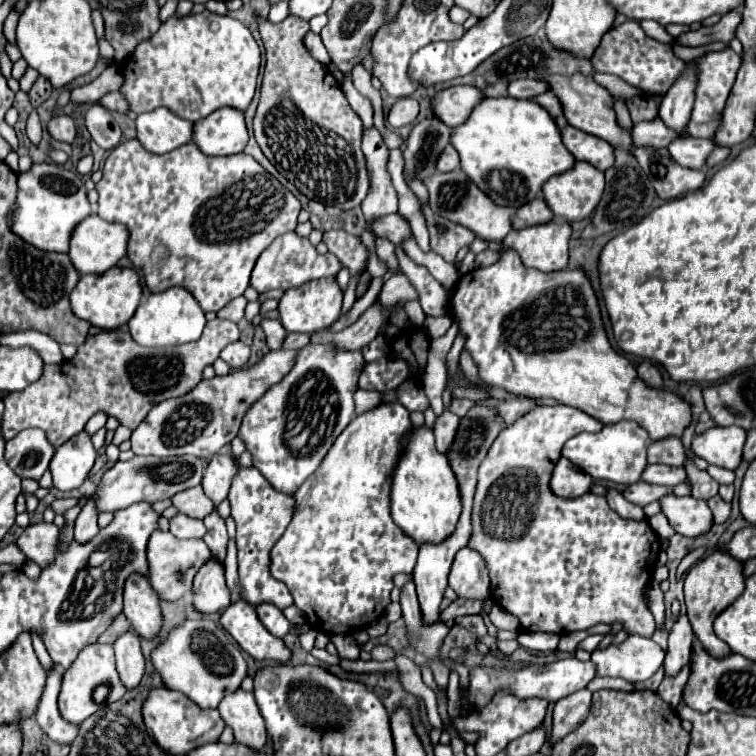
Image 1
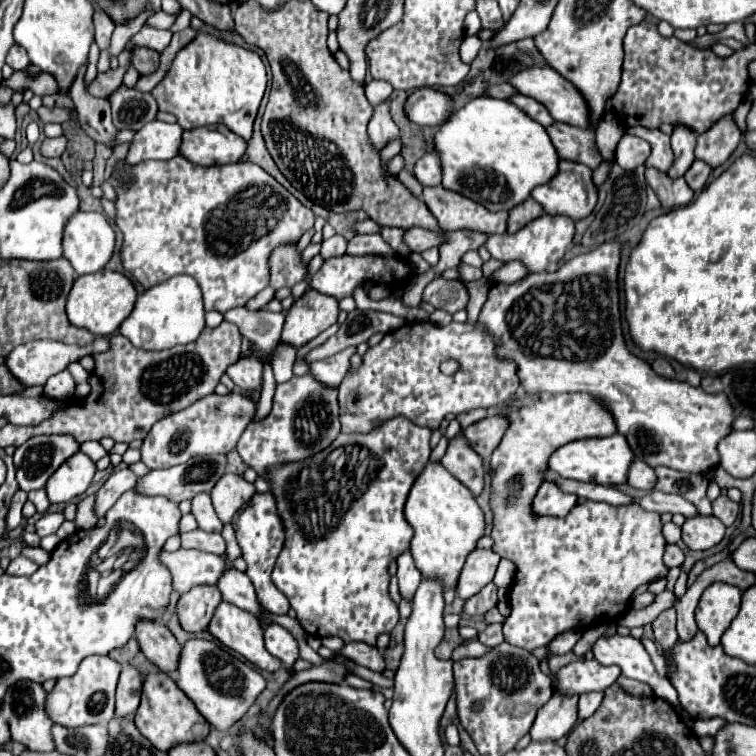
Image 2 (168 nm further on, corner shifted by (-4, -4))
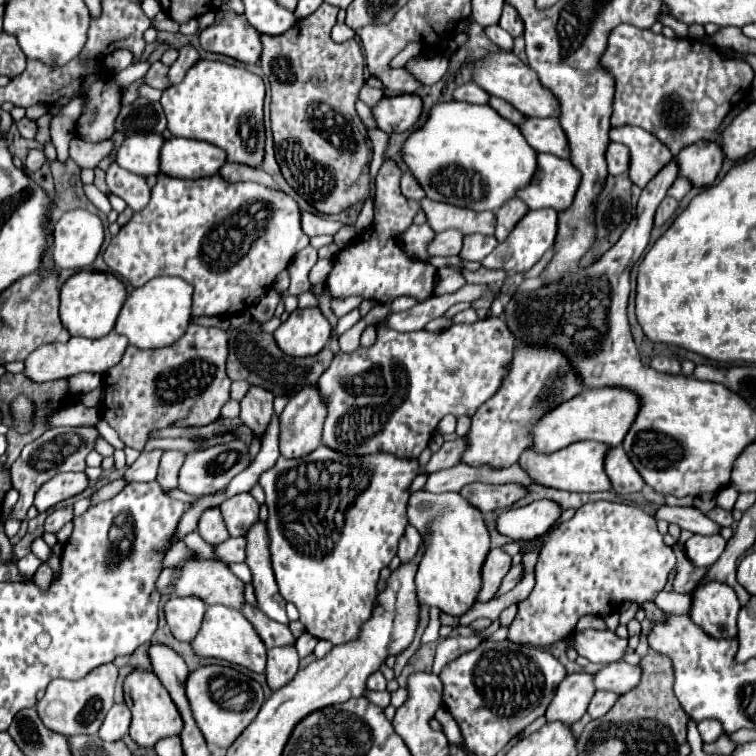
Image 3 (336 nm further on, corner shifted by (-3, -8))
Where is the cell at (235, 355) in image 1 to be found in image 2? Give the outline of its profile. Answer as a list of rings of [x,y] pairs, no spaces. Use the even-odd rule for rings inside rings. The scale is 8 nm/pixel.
[[[248,356],[240,358],[236,364],[232,364],[228,368],[228,376],[232,378],[232,382],[240,390],[244,390],[248,394],[260,390],[262,382],[264,382],[262,380],[262,364],[258,360],[254,360],[254,358],[248,358]]]

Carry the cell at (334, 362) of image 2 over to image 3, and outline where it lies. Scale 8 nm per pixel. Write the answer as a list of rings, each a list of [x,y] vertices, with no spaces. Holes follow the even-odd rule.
[[[317,384],[303,386],[281,414],[281,454],[301,458],[321,444],[327,402]]]

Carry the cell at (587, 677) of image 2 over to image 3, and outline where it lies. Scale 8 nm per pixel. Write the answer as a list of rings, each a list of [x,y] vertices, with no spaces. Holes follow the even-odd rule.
[[[617,662],[603,666],[593,674],[593,684],[597,690],[609,690],[615,694],[625,694],[639,680],[639,666],[631,666],[627,662]]]

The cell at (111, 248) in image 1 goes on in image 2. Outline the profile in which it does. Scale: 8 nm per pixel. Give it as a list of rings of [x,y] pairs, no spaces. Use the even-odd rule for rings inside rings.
[[[78,210],[76,214],[70,216],[70,222],[66,222],[64,240],[62,240],[62,256],[72,264],[76,274],[80,274],[80,276],[94,274],[108,264],[108,260],[114,252],[114,244],[116,244],[116,234],[114,234],[112,226],[108,224],[108,220],[104,218],[104,214]]]

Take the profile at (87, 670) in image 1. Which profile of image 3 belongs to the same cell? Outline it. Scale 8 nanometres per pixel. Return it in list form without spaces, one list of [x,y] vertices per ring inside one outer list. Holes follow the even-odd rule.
[[[105,664],[95,670],[91,670],[81,680],[57,680],[47,686],[47,692],[43,700],[37,702],[37,712],[43,720],[43,724],[59,732],[63,736],[75,736],[75,734],[97,734],[105,714],[113,706],[113,690],[117,680],[117,666]]]

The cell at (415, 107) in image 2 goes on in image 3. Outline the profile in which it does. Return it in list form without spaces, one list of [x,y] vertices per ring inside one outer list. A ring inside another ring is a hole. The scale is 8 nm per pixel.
[[[399,94],[383,98],[375,108],[373,116],[377,120],[379,130],[393,134],[393,132],[407,132],[417,124],[423,112],[423,98],[417,94]]]

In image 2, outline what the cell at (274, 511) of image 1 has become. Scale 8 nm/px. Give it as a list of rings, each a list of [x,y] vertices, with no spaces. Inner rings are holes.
[[[270,492],[254,494],[254,498],[240,510],[238,518],[234,520],[234,528],[236,528],[236,540],[242,548],[242,558],[248,564],[246,574],[256,588],[258,600],[272,614],[288,614],[288,610],[290,610],[288,598],[274,586],[274,582],[270,578],[274,562],[276,562],[276,558],[282,550],[282,544],[284,544],[284,526],[282,526],[282,520],[278,516],[278,510],[276,510],[274,496]]]

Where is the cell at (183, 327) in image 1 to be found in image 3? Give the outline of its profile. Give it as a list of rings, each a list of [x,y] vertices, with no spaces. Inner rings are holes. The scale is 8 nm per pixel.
[[[177,276],[153,278],[153,282],[147,282],[145,286],[135,288],[129,294],[123,310],[119,312],[115,332],[127,336],[129,344],[141,350],[167,348],[175,344],[191,324],[191,304],[193,304],[191,296],[193,288]]]

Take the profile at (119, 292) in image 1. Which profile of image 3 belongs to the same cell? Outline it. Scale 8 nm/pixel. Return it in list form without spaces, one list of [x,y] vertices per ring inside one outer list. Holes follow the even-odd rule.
[[[81,270],[73,274],[61,288],[61,322],[71,336],[103,338],[113,330],[125,300],[127,300],[127,290],[115,274]]]

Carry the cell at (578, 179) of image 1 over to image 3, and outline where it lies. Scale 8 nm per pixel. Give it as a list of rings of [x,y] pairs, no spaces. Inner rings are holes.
[[[539,154],[539,168],[533,182],[517,192],[517,196],[531,208],[553,208],[565,212],[571,208],[577,188],[581,184],[581,172],[563,158],[551,154]]]

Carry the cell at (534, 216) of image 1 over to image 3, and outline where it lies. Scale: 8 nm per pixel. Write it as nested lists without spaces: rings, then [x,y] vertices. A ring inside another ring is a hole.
[[[513,198],[513,200],[509,200],[505,206],[501,206],[501,210],[495,212],[495,216],[497,216],[495,238],[497,238],[499,242],[503,242],[503,240],[511,234],[511,230],[517,226],[517,222],[519,222],[527,212],[529,212],[529,208],[527,208],[525,202],[519,200],[519,198]]]

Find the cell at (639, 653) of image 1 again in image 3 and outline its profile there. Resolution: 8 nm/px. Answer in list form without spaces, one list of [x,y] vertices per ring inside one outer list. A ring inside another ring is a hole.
[[[585,630],[583,634],[575,634],[573,648],[579,652],[579,656],[585,656],[589,662],[611,664],[623,660],[627,640],[619,638],[611,630]]]

